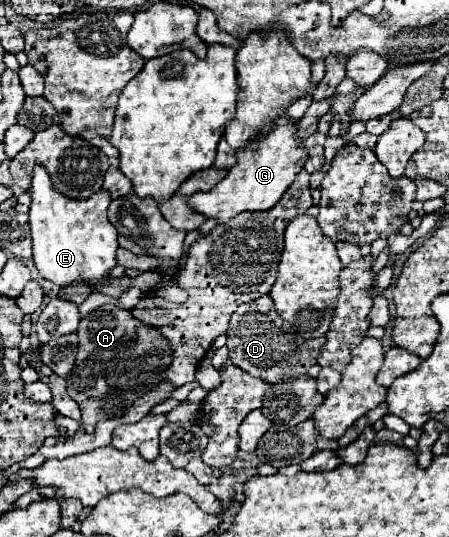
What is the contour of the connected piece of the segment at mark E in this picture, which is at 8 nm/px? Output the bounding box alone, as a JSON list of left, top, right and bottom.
[29,168,118,286]

